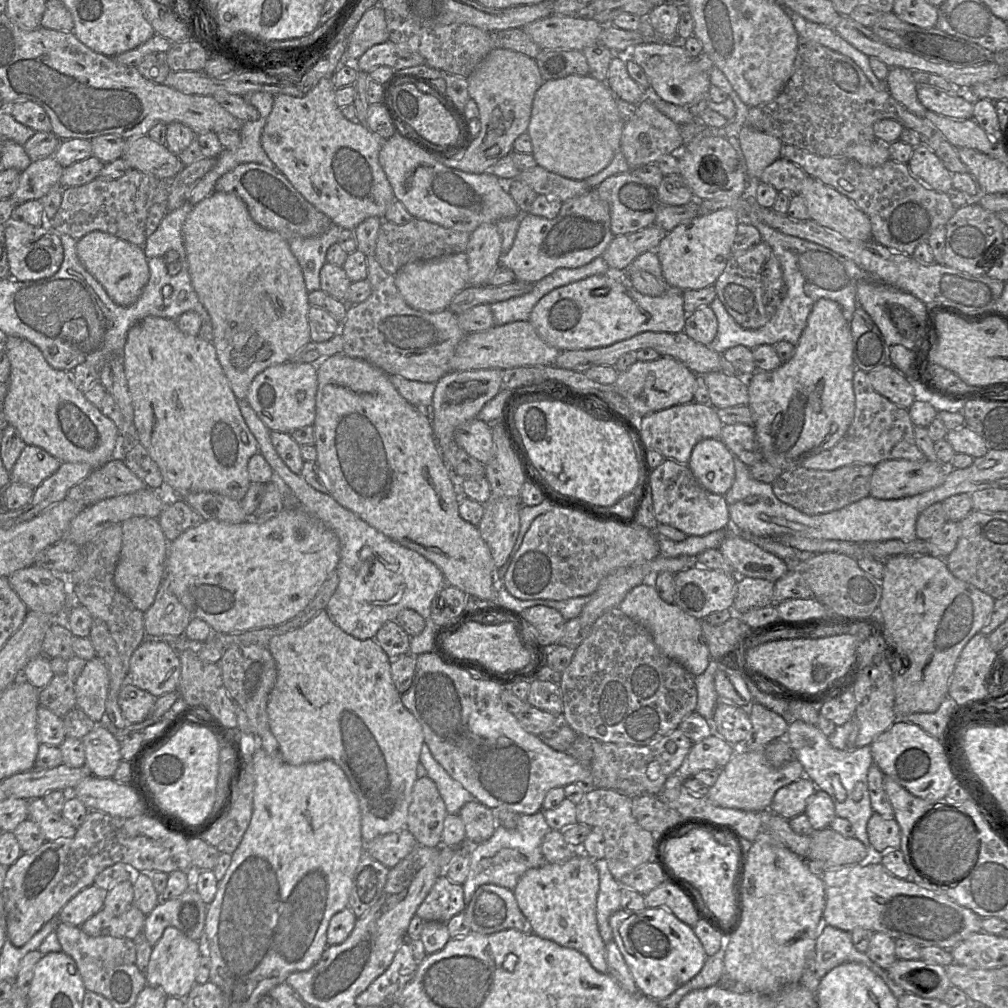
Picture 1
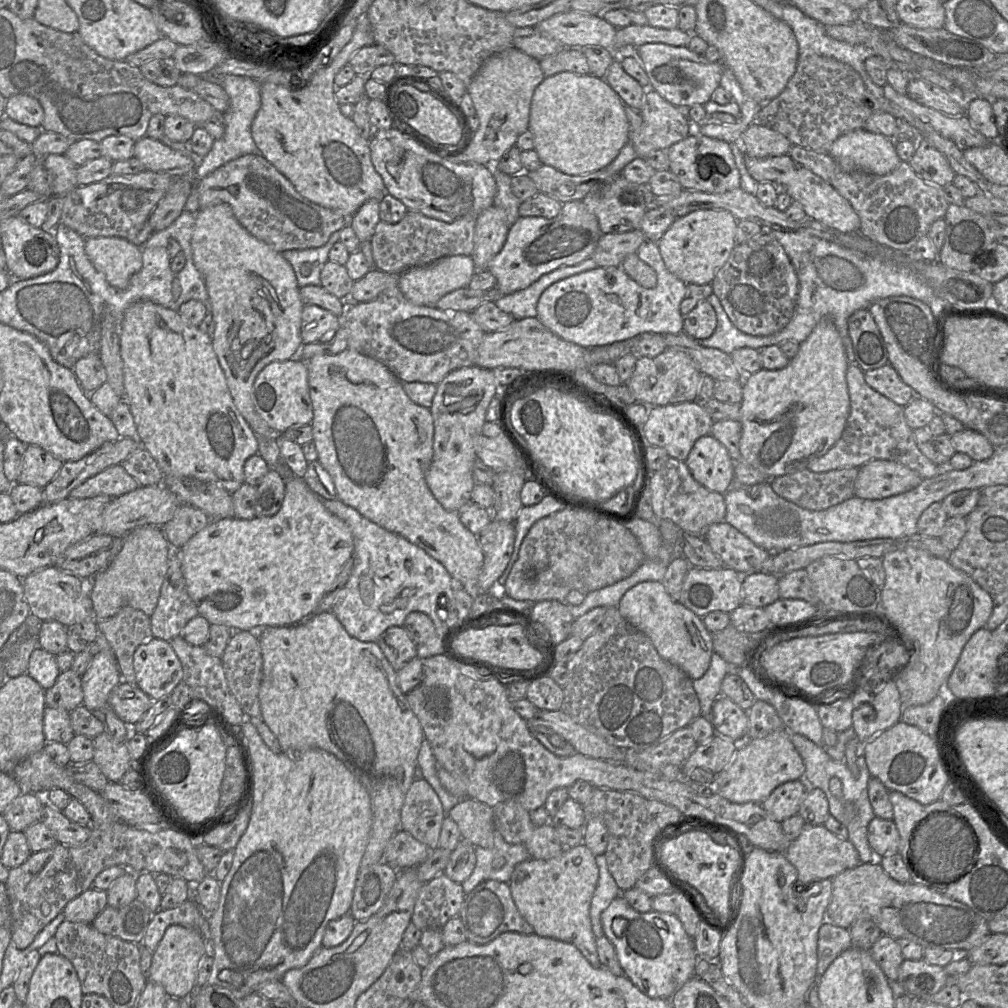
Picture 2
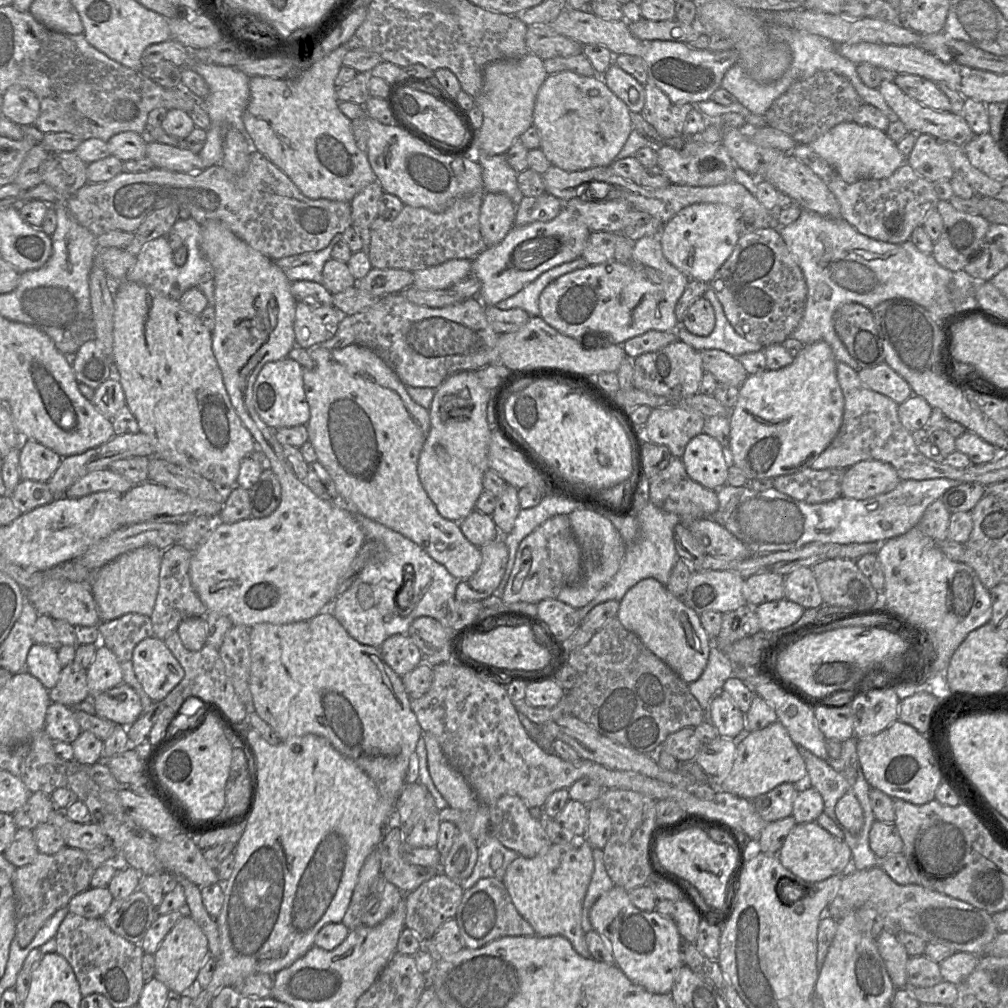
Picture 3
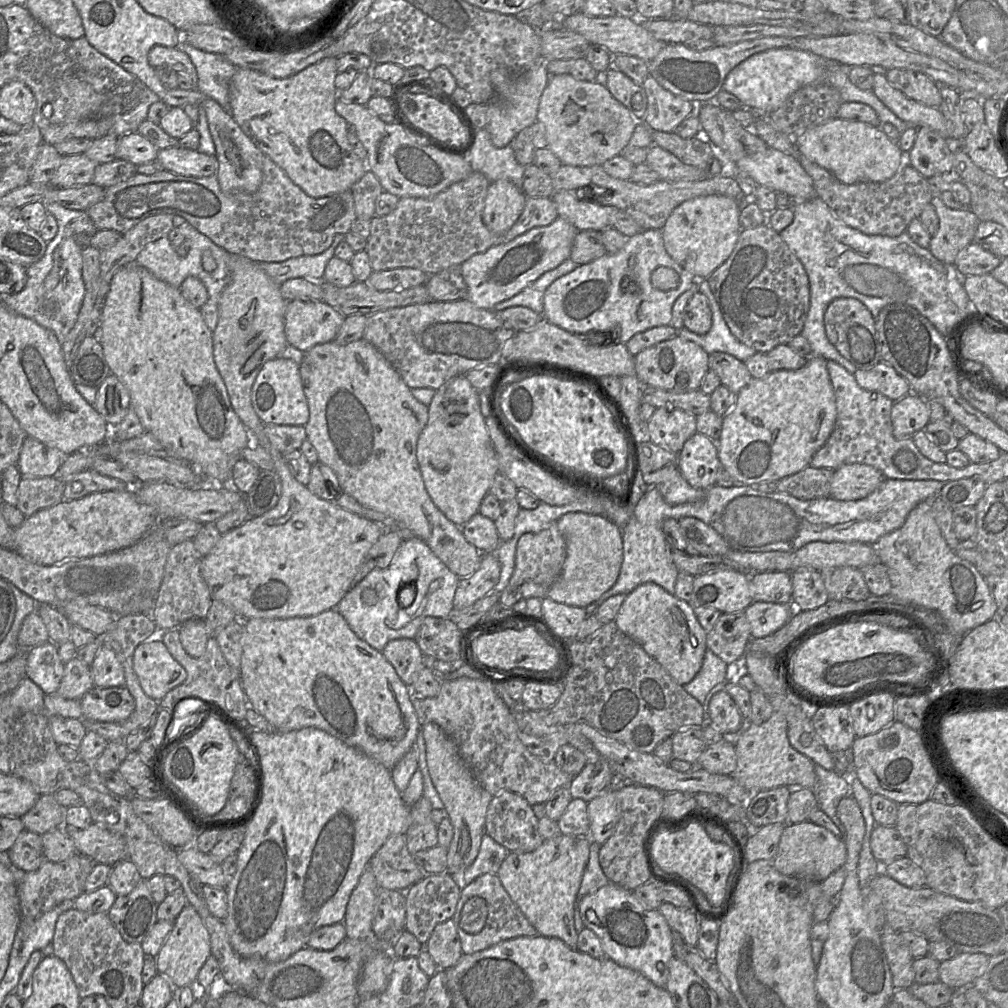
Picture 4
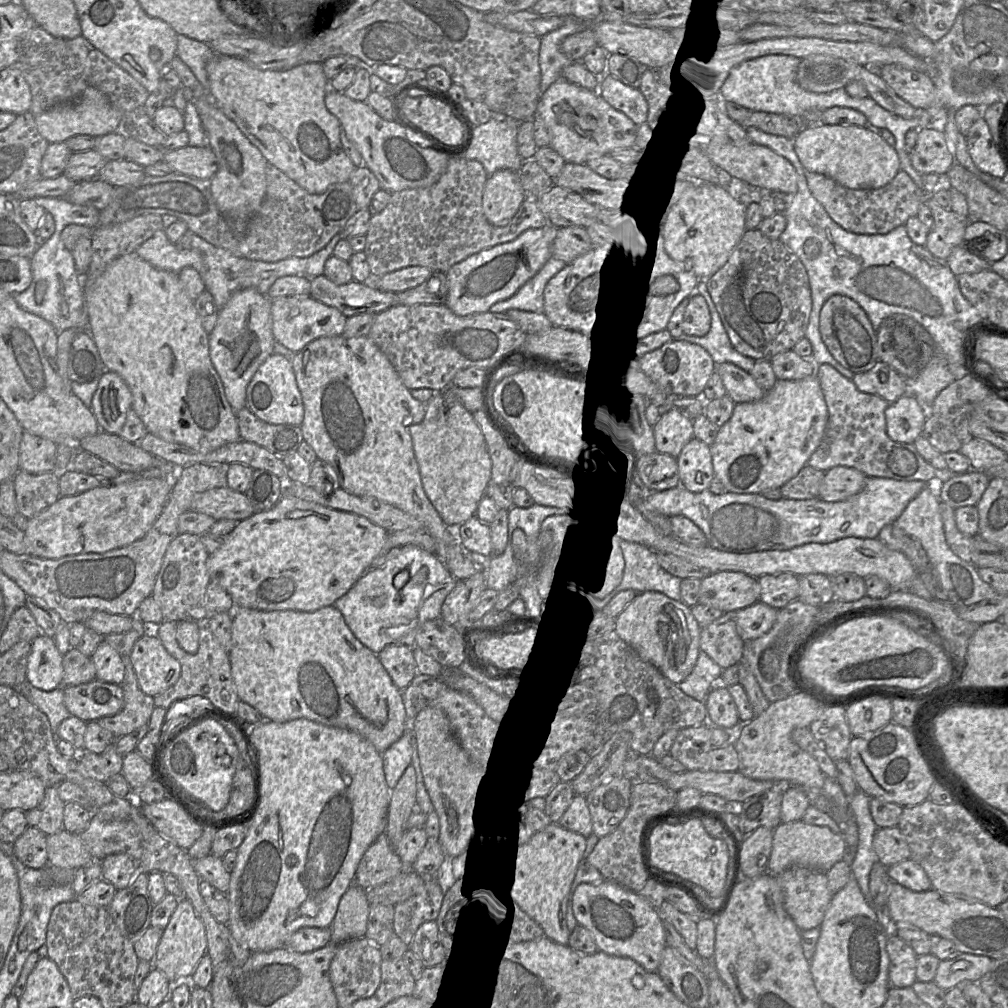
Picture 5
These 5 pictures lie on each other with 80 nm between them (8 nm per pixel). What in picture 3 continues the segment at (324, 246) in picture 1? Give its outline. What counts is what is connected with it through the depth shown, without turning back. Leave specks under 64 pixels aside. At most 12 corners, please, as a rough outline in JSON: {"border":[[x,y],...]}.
{"border":[[336,234],[317,252],[305,252],[274,260],[290,282],[322,283],[322,270],[334,246]]}

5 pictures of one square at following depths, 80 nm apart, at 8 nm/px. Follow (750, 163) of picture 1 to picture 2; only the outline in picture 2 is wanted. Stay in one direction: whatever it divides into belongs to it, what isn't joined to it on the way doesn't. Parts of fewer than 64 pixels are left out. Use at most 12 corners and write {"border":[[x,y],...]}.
{"border":[[752,123],[736,141],[743,155],[782,156],[793,144]]}

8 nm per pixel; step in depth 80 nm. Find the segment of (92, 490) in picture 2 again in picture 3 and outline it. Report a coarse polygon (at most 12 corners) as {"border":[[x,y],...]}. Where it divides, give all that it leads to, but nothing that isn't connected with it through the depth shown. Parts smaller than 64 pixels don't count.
{"border":[[106,468],[76,480],[64,493],[80,498],[98,491],[121,494],[133,484]]}

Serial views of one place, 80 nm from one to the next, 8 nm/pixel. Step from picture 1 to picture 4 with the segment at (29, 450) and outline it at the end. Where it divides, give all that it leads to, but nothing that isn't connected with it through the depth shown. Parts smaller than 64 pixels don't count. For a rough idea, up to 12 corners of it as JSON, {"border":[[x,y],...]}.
{"border":[[27,436],[17,466],[22,477],[52,477],[64,457]]}

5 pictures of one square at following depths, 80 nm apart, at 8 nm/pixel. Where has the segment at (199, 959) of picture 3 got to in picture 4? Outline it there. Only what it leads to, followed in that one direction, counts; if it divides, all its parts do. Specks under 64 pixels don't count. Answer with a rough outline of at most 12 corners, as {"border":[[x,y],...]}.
{"border":[[187,904],[156,958],[179,990],[211,956],[210,937]]}

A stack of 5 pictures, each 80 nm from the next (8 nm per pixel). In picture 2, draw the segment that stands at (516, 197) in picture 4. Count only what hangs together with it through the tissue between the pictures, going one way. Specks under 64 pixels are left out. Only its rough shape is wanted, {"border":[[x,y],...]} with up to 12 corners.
{"border":[[494,204],[477,216],[471,255],[487,270],[509,229]]}

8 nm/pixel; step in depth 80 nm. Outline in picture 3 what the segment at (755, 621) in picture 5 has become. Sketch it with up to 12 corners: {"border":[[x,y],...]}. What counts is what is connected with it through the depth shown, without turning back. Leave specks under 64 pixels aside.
{"border":[[786,598],[754,607],[761,633],[796,623],[805,609]]}

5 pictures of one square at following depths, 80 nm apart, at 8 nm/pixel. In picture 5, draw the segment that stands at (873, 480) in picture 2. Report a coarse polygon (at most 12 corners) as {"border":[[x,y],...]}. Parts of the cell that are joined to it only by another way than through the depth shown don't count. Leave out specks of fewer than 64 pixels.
{"border":[[835,466],[825,472],[818,498],[847,500],[863,489],[867,476]]}

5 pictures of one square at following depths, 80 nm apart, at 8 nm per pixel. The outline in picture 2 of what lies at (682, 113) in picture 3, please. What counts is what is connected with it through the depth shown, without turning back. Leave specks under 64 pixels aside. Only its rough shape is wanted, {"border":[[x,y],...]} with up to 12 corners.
{"border":[[646,90],[628,141],[639,158],[690,134],[677,106]]}

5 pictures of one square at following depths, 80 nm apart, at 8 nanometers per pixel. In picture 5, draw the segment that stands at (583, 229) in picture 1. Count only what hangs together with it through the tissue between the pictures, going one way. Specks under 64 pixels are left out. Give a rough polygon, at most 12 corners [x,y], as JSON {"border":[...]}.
{"border":[[558,228],[523,232],[447,272],[445,304],[488,312],[552,258]]}

